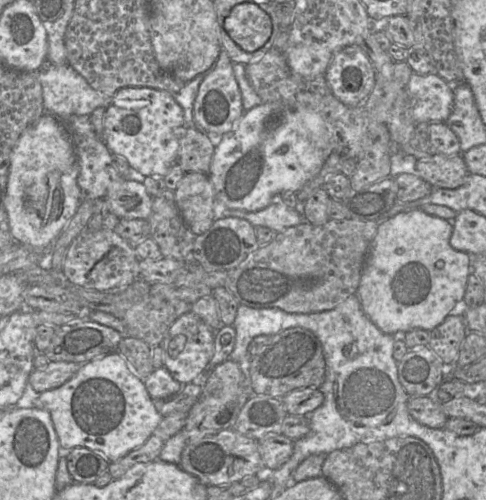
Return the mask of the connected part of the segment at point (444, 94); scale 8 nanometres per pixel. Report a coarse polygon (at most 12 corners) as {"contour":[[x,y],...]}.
{"contour":[[413,72],[406,86],[415,123],[445,123],[453,85]]}

